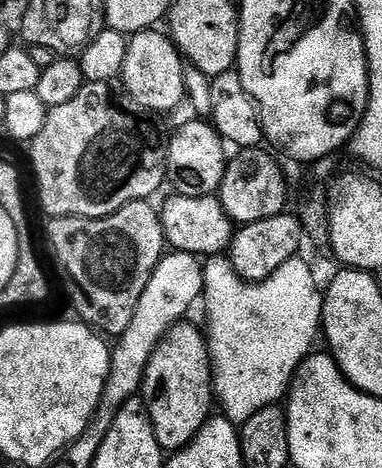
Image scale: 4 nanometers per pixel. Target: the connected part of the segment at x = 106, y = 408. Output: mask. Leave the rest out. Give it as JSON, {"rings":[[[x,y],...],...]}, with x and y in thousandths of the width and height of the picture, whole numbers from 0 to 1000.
{"rings":[[[461,534],[424,547],[364,637],[359,660],[343,679],[343,697],[332,697],[327,712],[293,737],[285,806],[275,818],[270,850],[254,870],[251,889],[233,904],[233,917],[223,921],[233,932],[233,962],[270,953],[270,936],[280,936],[280,919],[291,919],[291,902],[301,902],[306,882],[335,855],[351,853],[366,840],[395,756],[445,701],[492,677],[484,673],[492,671],[495,656],[513,641],[518,647],[529,639],[534,615],[537,575],[518,549],[497,538]]]}

